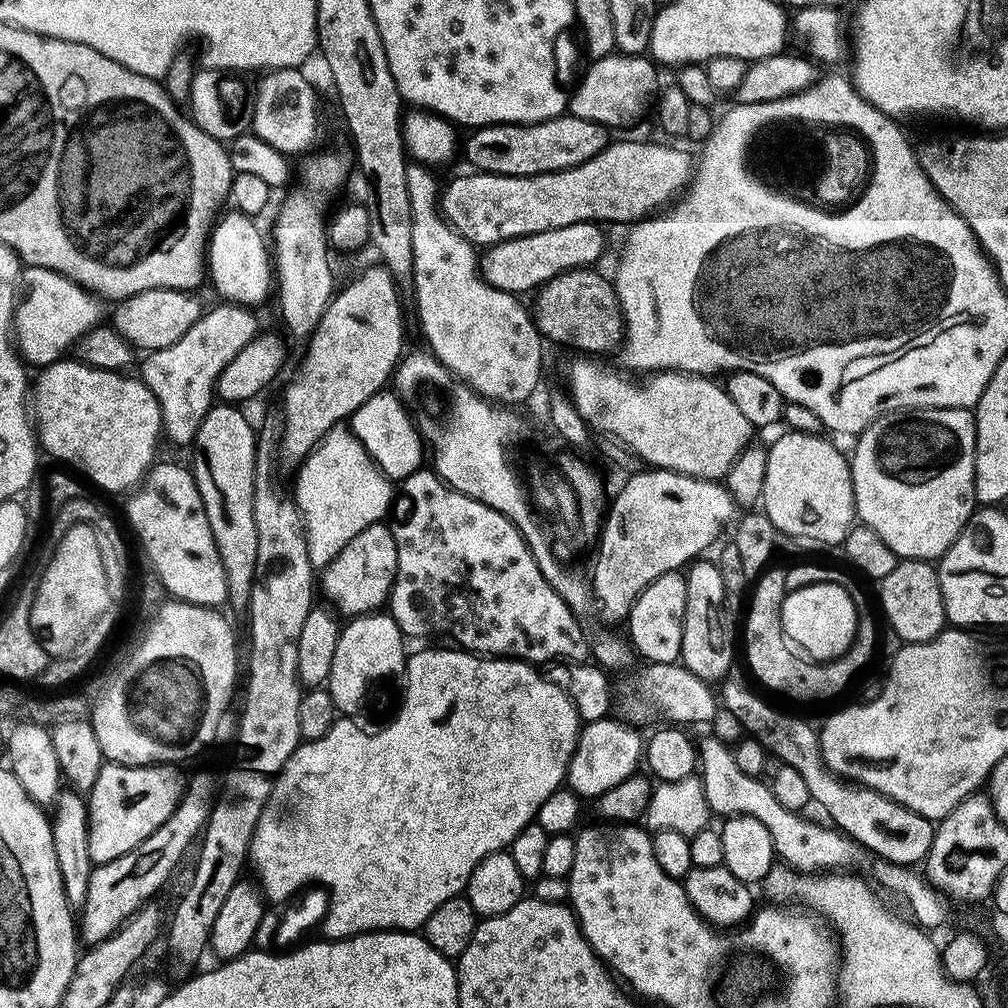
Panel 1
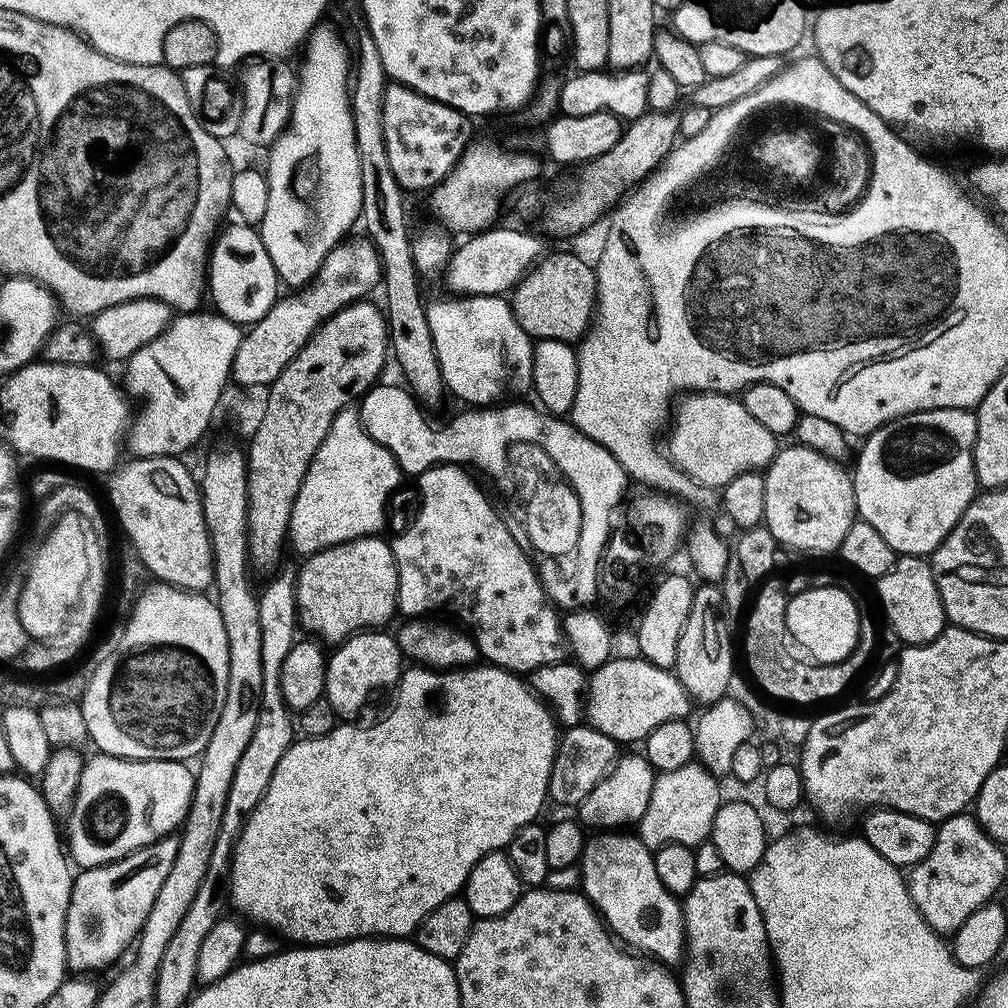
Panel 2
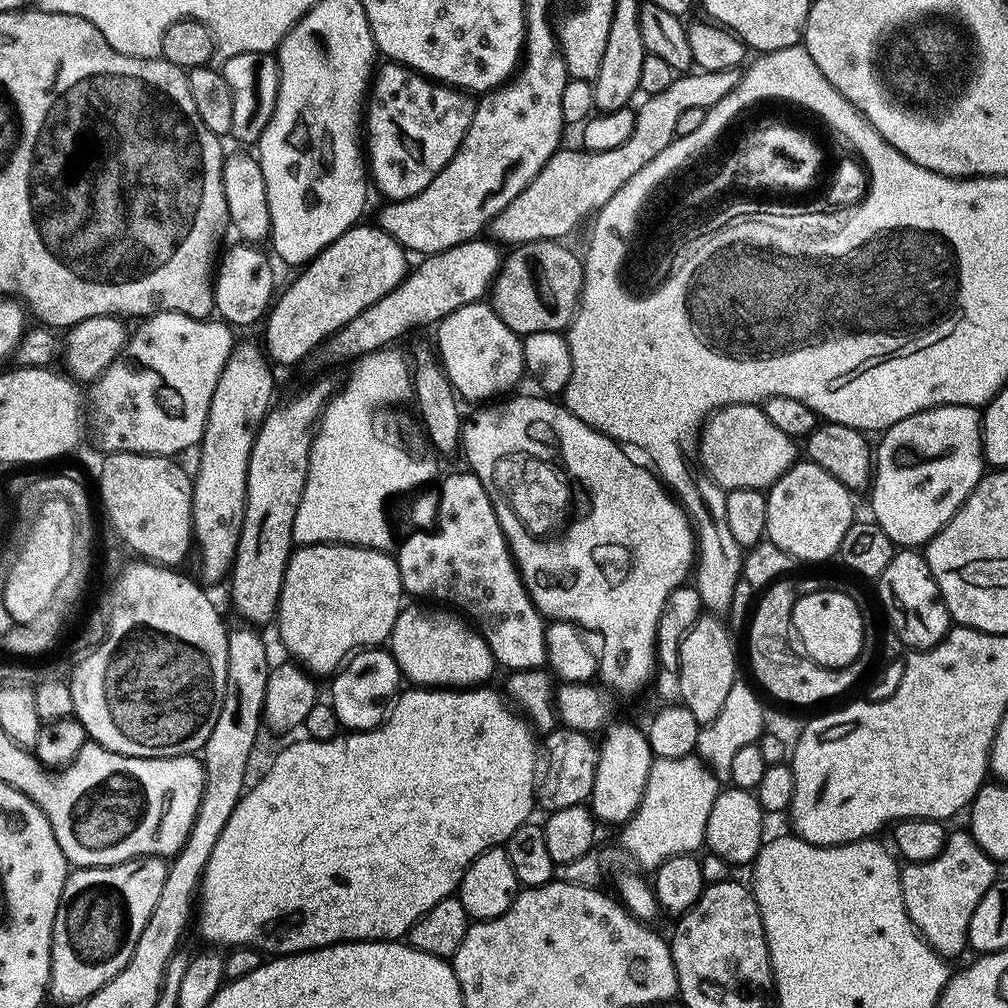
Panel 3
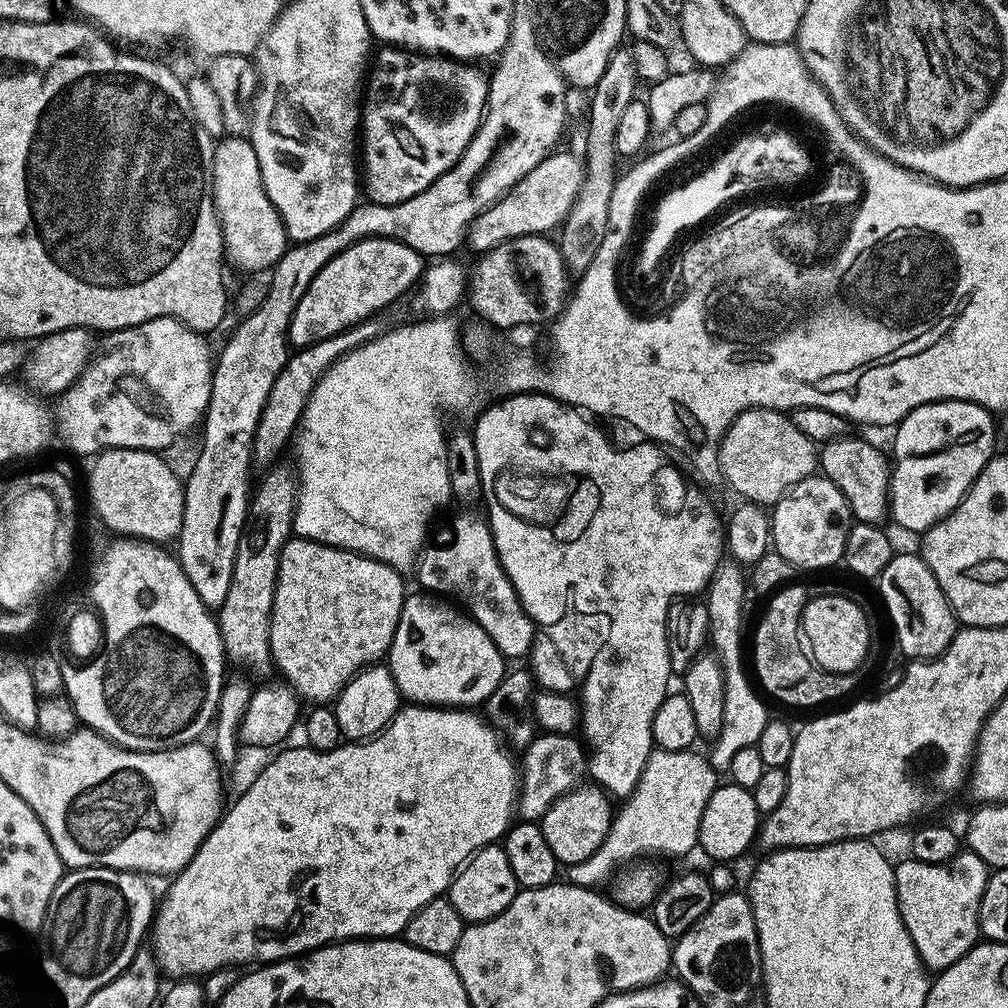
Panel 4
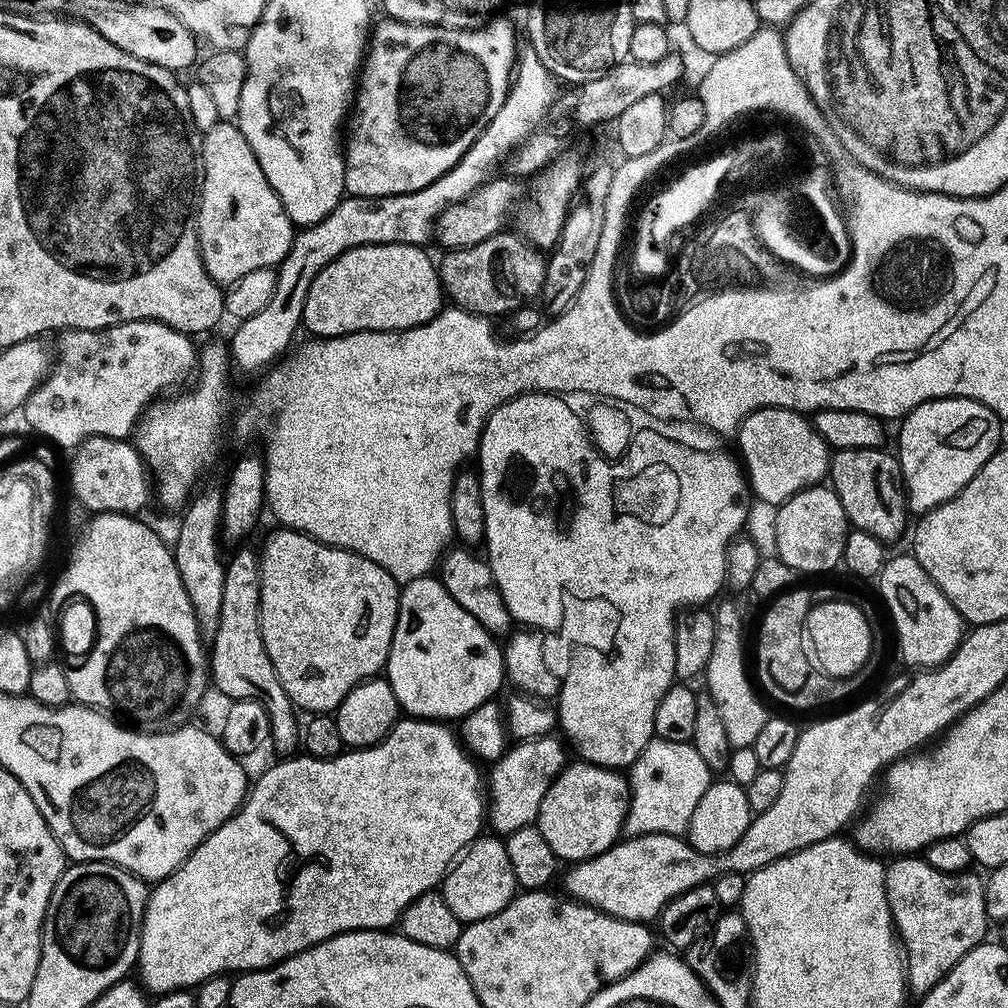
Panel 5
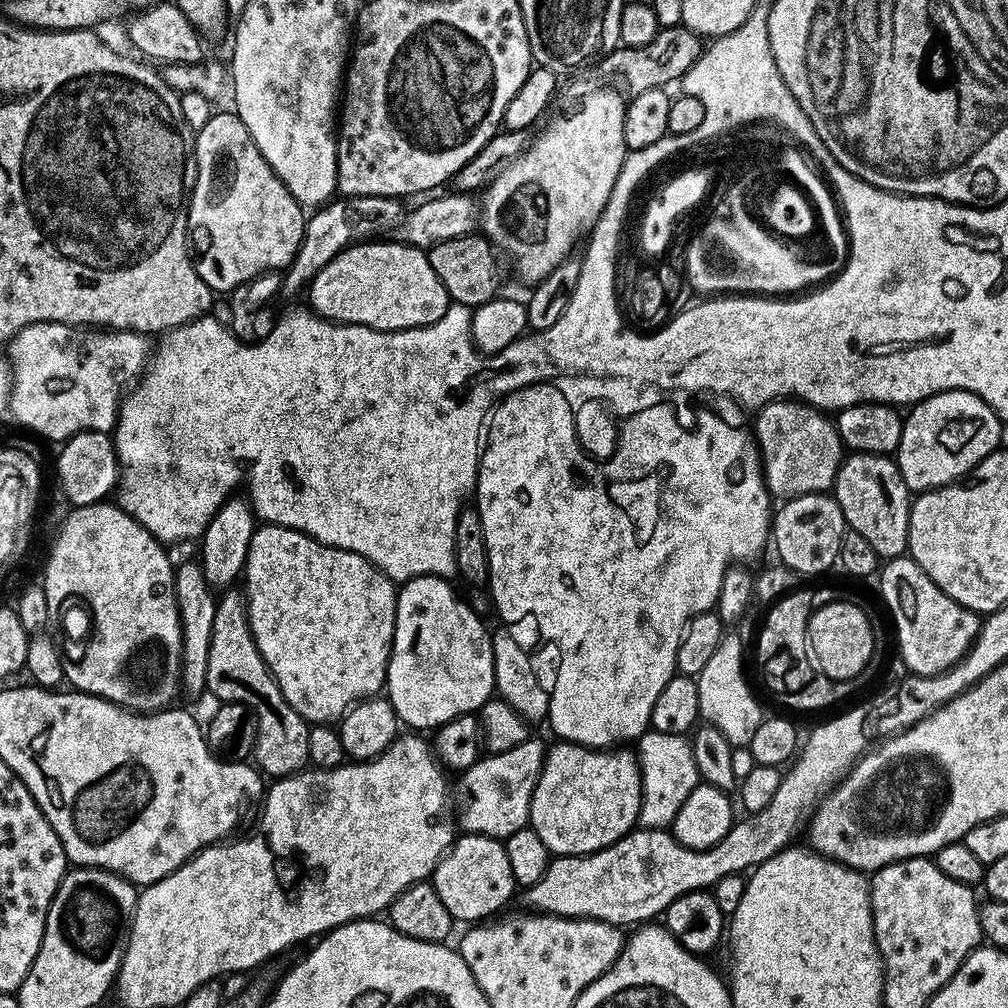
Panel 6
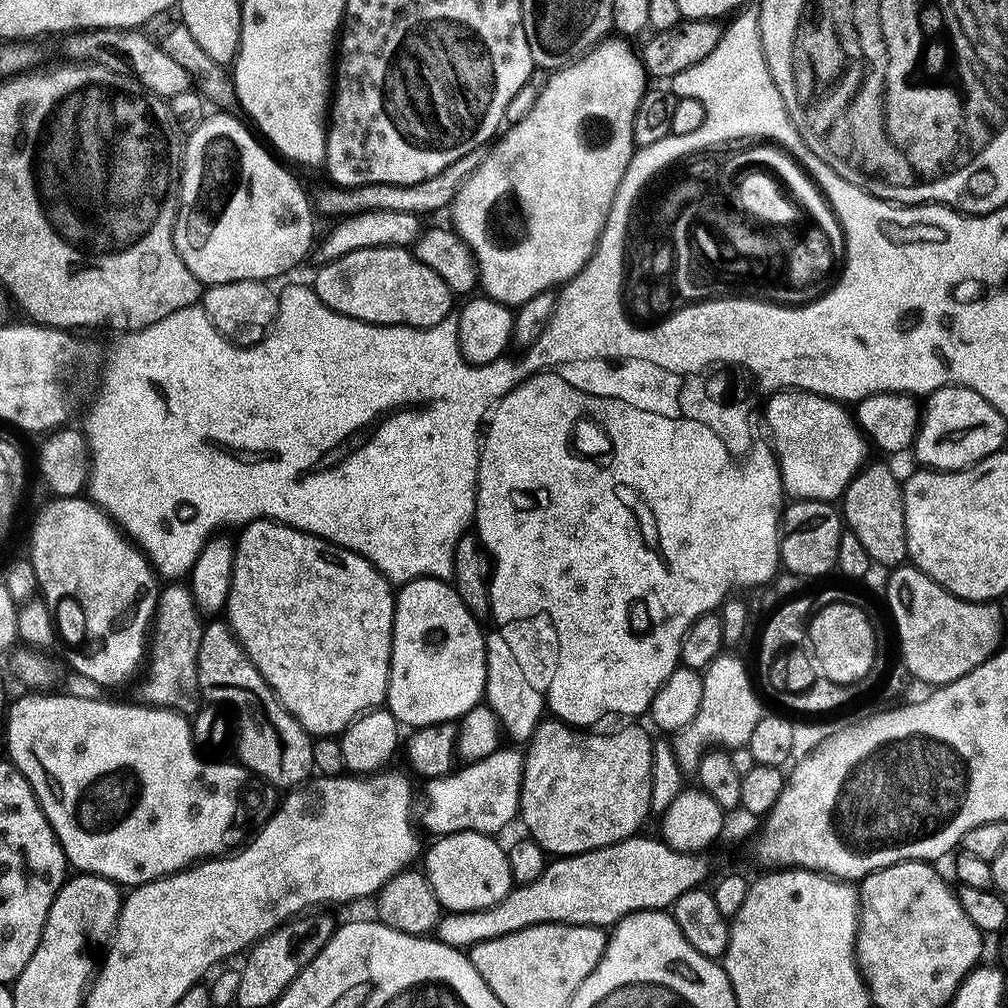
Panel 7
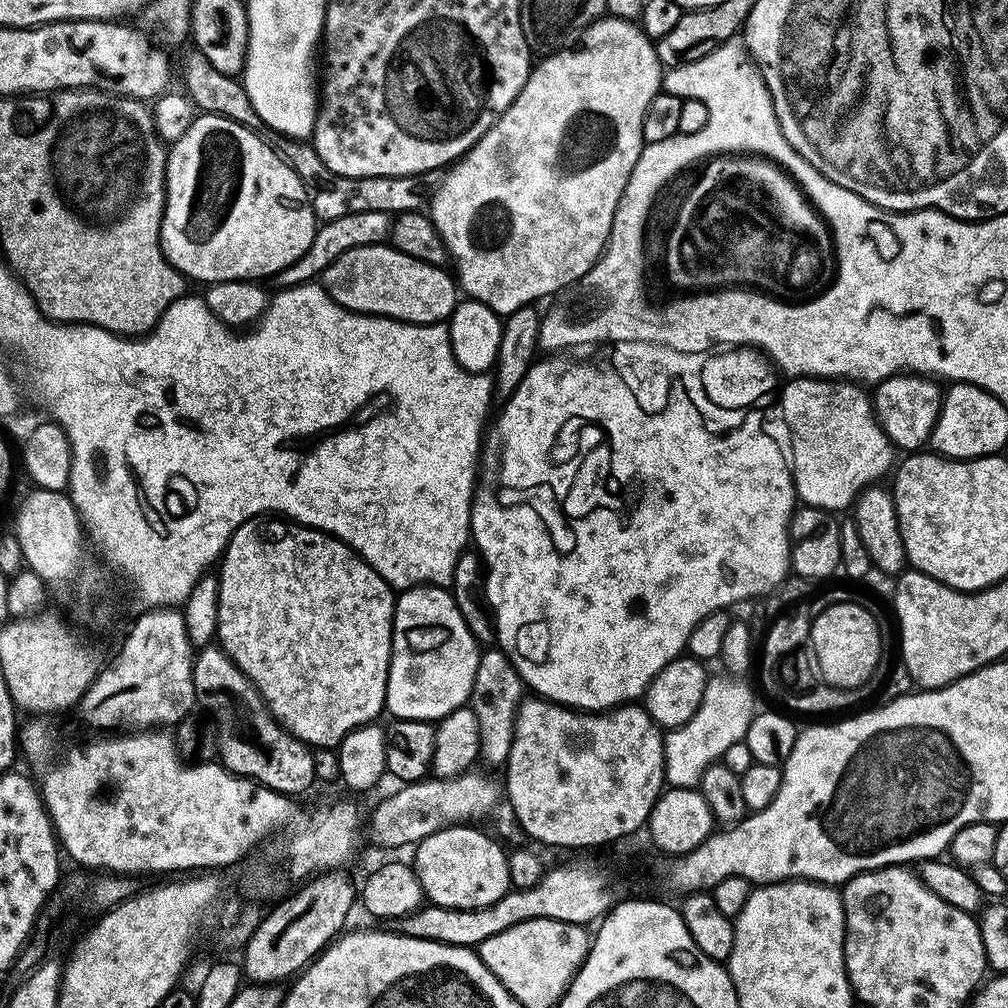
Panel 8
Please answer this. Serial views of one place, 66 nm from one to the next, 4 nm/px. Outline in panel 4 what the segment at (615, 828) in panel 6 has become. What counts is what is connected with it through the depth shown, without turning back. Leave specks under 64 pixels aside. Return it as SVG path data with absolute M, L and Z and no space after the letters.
M595 786L577 787L567 796L557 800L542 821L542 827L550 849L553 850L559 863L564 866L584 863L606 842L611 832L614 808L611 808L609 797Z

